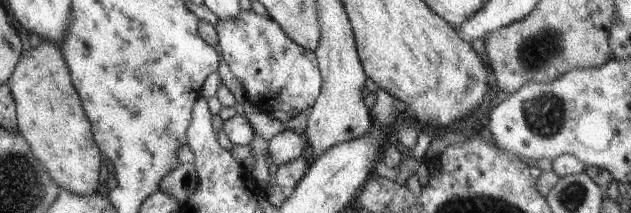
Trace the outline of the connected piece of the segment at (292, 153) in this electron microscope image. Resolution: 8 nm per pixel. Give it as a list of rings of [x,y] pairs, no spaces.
[[[292,129],[273,132],[268,137],[268,141],[267,151],[278,167],[296,160],[304,154],[304,150],[308,150],[307,135]]]

